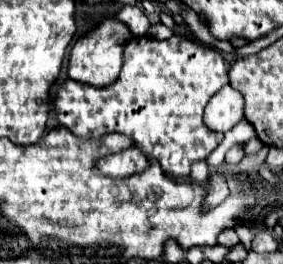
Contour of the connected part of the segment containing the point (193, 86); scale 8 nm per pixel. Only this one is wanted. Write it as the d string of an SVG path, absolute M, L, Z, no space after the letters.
M173 35L165 41L151 37L133 37L125 45L125 63L115 83L105 89L89 87L67 79L55 97L55 113L63 127L83 139L99 139L107 133L123 133L135 141L135 147L111 155L97 163L105 175L121 179L147 167L149 157L159 161L173 179L187 179L191 163L211 155L223 139L223 133L209 131L203 123L205 103L229 83L221 53Z

